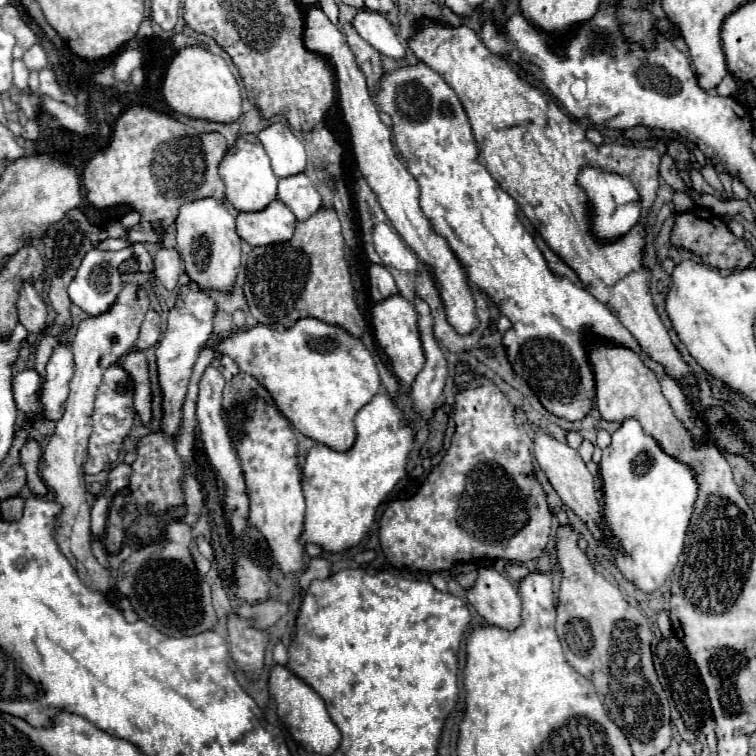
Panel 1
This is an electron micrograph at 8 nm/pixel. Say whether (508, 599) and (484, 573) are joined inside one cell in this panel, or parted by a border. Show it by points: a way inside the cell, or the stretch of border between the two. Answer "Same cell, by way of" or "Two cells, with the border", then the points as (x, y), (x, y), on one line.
Same cell, by way of (508, 597)

